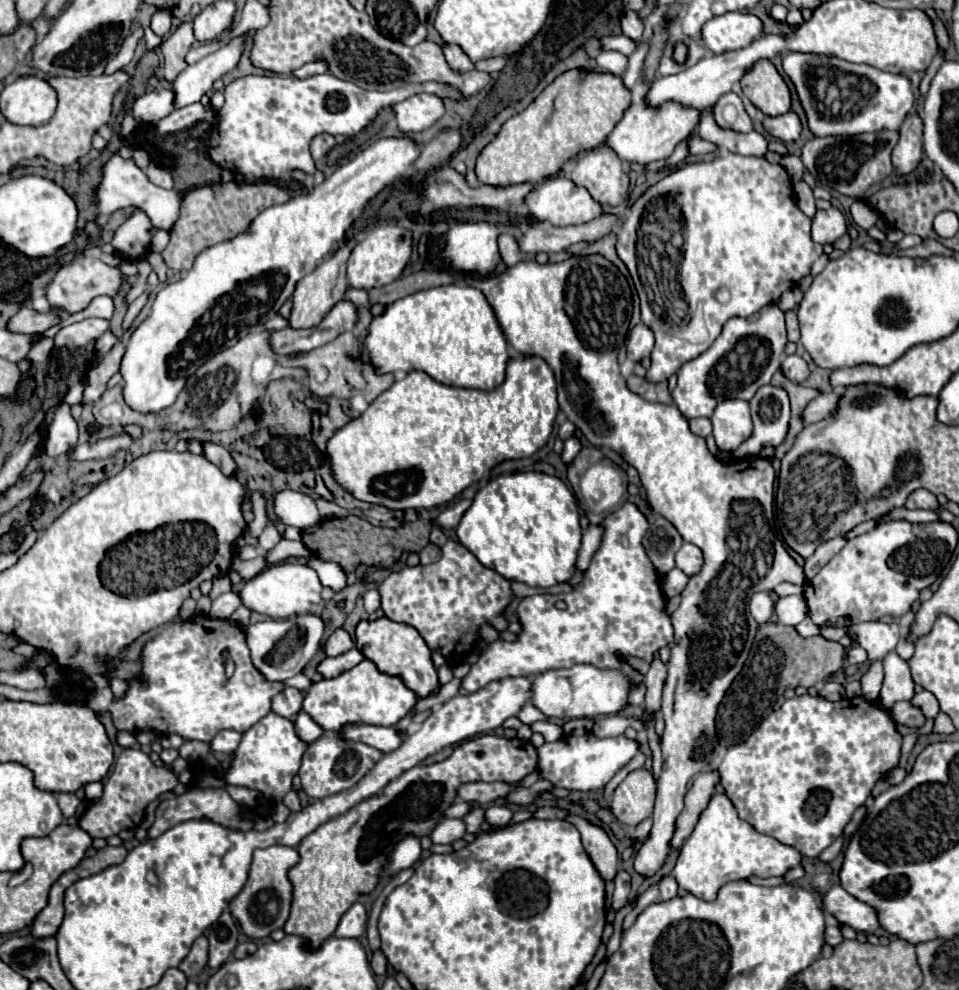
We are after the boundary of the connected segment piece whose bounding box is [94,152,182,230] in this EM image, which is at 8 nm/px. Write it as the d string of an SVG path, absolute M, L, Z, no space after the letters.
M118 152L112 154L108 162L102 164L102 180L94 192L94 202L98 208L100 218L108 218L112 212L128 206L136 206L148 214L152 224L162 230L170 230L174 222L178 220L178 210L180 210L180 200L182 196L176 190L164 190L158 188L148 180L142 168L136 166L132 158L122 158Z

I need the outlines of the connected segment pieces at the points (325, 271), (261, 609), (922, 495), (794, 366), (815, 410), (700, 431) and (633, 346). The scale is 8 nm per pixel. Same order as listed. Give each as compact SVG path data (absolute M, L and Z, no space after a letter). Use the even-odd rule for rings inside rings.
M346 242L340 250L328 256L314 272L310 272L298 282L298 288L294 290L292 296L292 312L288 318L290 328L314 328L314 324L320 324L322 318L332 310L332 306L344 298L344 292L348 288L346 260L350 256L350 250L352 250L352 242Z
M280 562L264 568L260 574L244 582L244 588L240 590L240 598L242 604L252 612L270 618L292 618L298 614L306 614L316 604L320 604L320 592L322 592L322 584L312 568L308 568L306 564Z
M920 488L920 490L914 490L910 496L908 496L908 500L906 500L906 504L904 504L908 510L914 510L914 508L924 508L924 510L936 510L938 512L938 502L936 502L936 496L932 494L932 492L928 492L928 490L924 490L924 488Z
M792 354L792 356L786 356L784 362L782 362L782 372L788 380L792 382L804 382L810 374L808 370L808 364L798 356L798 354Z
M832 390L828 394L820 394L818 398L814 398L804 410L806 424L818 422L818 420L824 420L826 416L830 416L830 412L834 412L834 408L838 408L840 398L842 398L840 390Z
M694 418L694 420L688 420L690 422L690 430L702 438L710 436L712 434L712 422L710 418Z
M638 322L628 338L628 358L638 362L644 356L650 356L654 346L654 334L650 332L650 328L646 328L646 324Z

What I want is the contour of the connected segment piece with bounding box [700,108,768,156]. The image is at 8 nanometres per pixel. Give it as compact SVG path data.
M706 108L702 112L702 122L700 122L700 136L704 140L714 142L718 148L742 154L742 156L766 156L768 152L768 140L758 134L758 132L748 132L740 134L734 130L724 130L716 126L712 118L712 108Z

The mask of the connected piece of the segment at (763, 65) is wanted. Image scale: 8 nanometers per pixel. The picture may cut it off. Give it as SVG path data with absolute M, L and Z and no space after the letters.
M758 60L740 80L742 92L766 116L782 116L790 110L790 90L770 60Z

